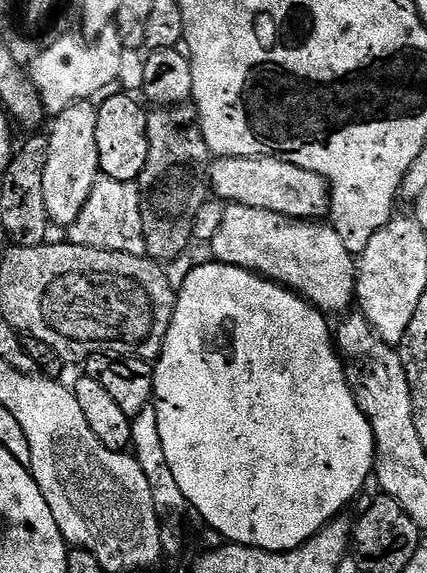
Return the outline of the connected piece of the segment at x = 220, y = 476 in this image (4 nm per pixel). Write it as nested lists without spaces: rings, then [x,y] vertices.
[[[215,260],[207,261],[194,267],[185,276],[184,283],[179,283],[172,323],[154,366],[156,379],[152,392],[158,416],[158,432],[162,435],[162,448],[166,451],[170,472],[174,472],[178,488],[182,488],[185,503],[189,507],[193,506],[204,517],[209,531],[238,546],[249,546],[271,554],[285,554],[288,550],[297,550],[299,546],[306,545],[323,526],[341,517],[351,507],[352,501],[368,486],[366,484],[373,477],[376,465],[374,432],[356,402],[354,387],[348,381],[344,364],[334,345],[333,327],[328,327],[329,319],[324,311],[310,305],[295,290],[289,290],[260,274]]]

